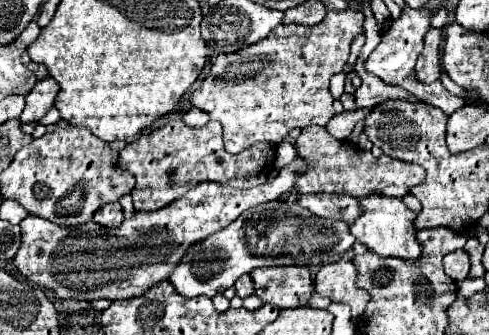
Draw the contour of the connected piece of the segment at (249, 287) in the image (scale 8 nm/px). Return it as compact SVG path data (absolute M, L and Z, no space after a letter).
M243 274L243 276L235 282L235 288L237 288L237 296L241 296L241 298L253 294L253 280L249 278L249 274Z

